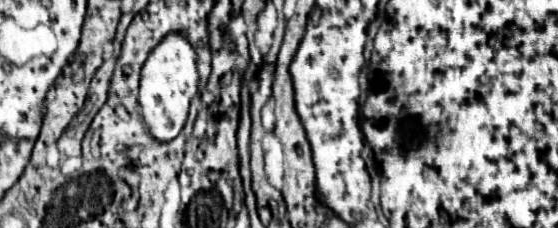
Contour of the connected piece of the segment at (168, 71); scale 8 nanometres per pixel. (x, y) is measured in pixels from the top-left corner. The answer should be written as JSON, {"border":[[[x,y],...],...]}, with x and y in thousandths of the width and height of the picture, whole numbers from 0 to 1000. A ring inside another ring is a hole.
{"border":[[[303,149],[289,175],[289,193],[271,228],[263,254],[256,316],[253,316],[253,377],[249,377],[249,456],[256,491],[256,526],[267,561],[267,579],[281,614],[310,614],[339,491],[339,439],[353,404],[353,237],[342,211],[342,193],[321,158],[321,149]]]}

